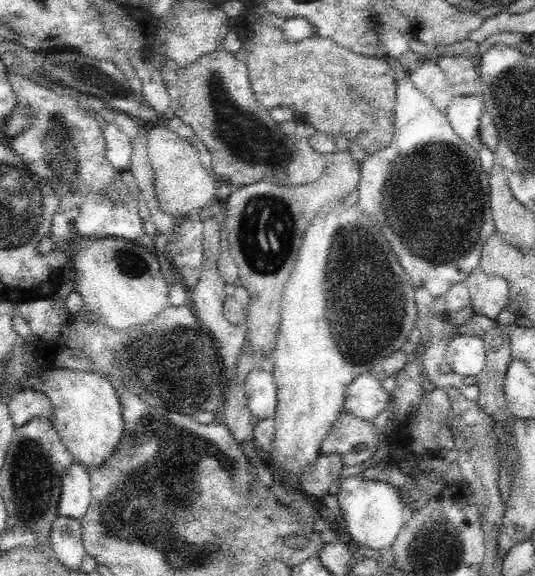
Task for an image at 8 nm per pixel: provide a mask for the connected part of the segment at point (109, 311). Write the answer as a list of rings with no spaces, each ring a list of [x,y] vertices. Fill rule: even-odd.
[[[83,237],[74,249],[67,249],[71,269],[76,272],[75,282],[71,287],[83,299],[85,309],[99,315],[107,327],[126,331],[132,327],[152,321],[168,305],[169,288],[164,280],[156,253],[141,242],[121,237]]]

